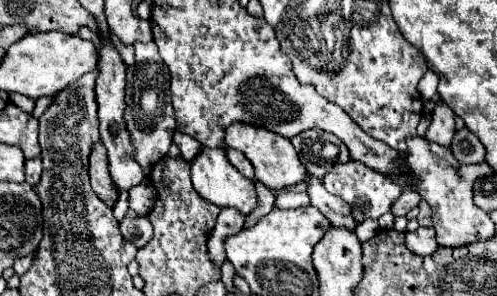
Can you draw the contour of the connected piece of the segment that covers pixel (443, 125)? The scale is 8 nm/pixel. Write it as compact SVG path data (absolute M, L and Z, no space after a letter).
M438 100L436 108L434 108L434 114L432 114L432 124L426 130L424 138L448 148L452 138L454 138L454 132L456 132L456 128L454 128L454 112L442 100Z

